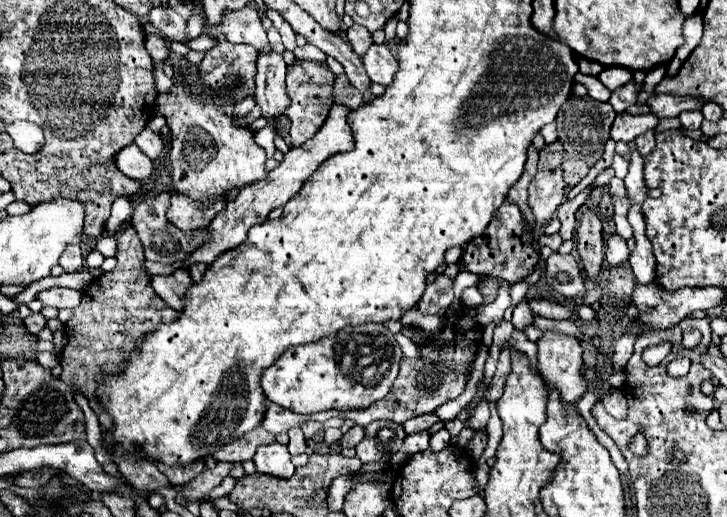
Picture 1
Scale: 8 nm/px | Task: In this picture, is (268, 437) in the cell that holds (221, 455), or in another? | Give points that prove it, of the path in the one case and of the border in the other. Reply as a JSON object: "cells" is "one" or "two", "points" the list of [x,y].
{"cells":"one","points":[[227,451]]}

